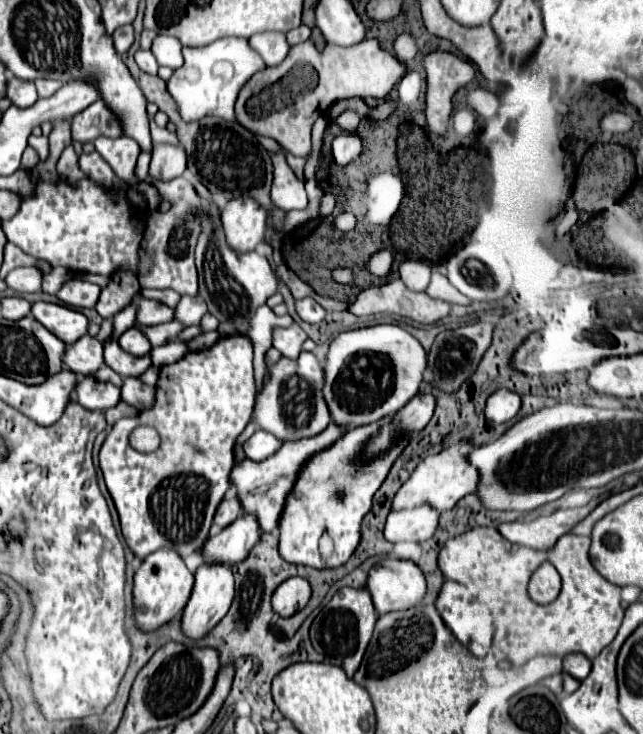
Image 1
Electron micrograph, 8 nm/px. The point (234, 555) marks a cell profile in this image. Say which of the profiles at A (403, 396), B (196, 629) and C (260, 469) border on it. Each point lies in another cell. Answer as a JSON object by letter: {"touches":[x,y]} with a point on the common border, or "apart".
{"A":"apart","B":{"touches":[218,563]},"C":{"touches":[255,519]}}

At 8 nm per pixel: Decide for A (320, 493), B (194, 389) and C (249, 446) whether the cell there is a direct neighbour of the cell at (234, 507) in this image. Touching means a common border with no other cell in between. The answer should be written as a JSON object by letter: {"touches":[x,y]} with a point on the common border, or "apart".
{"A":"apart","B":{"touches":[219,504]},"C":"apart"}

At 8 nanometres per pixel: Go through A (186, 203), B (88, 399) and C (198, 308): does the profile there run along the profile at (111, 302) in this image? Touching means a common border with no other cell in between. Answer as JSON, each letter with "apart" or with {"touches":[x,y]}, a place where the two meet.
{"A":{"touches":[138,281]},"B":"apart","C":"apart"}

